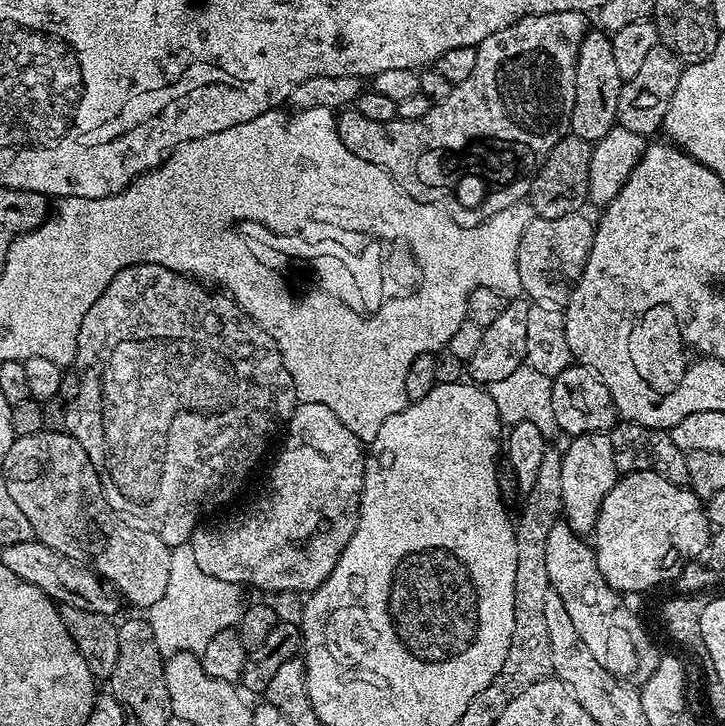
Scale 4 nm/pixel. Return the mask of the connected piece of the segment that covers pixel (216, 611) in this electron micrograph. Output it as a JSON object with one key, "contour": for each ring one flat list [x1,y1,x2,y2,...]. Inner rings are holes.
{"contour":[[180,544,172,549,170,558,170,578,166,582,166,594,158,598,153,608,147,609,146,618,150,626,156,631,156,641,162,650,200,650,214,632,221,632,227,628,236,628,237,620,243,614,246,607,243,591,238,590,237,585,222,582,222,578,210,578,203,570,196,568,194,554,188,544]]}

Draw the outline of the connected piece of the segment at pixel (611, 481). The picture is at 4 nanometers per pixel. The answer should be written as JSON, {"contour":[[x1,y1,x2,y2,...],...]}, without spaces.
{"contour":[[595,432,594,434,575,436,568,444,568,448,565,447,561,455,561,511,565,523,584,536,595,529,597,514,601,510,602,502,605,500,606,494,616,485,620,473,614,464,614,454,607,433]]}

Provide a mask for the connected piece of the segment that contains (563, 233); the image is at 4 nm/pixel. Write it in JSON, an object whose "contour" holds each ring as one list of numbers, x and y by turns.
{"contour":[[584,214,562,218,534,218,518,242,518,278,522,278,522,292,529,301,549,306,568,303,573,286,578,282,590,254,593,221]]}

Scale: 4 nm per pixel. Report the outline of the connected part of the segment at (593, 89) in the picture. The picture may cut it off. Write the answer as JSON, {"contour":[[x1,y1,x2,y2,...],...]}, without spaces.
{"contour":[[590,30,582,38,582,44,578,46,578,58,576,59,576,69,574,70,574,106,572,107,572,119,570,121,571,135,591,140,593,142,601,138,617,127,616,111,618,110,618,94,621,86,618,65,614,62,614,46,609,33,603,30]]}

